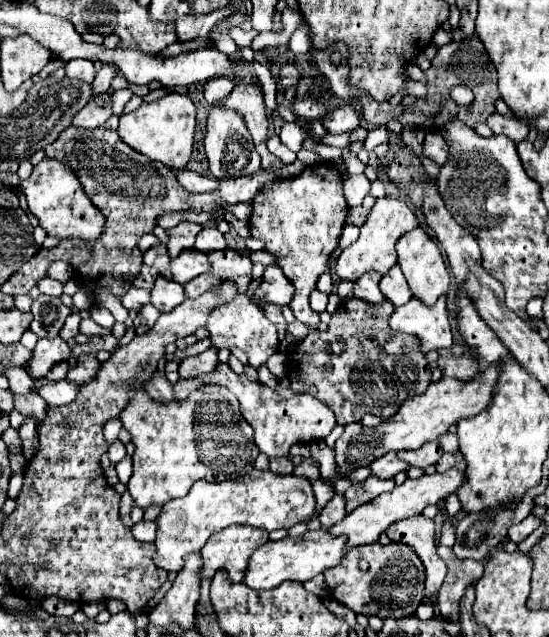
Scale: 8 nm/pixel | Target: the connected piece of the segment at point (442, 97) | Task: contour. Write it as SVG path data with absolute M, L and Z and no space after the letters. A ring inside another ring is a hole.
M478 37L452 39L448 45L438 49L436 57L432 59L432 67L424 73L426 73L428 95L424 99L416 99L416 103L412 103L408 107L402 107L402 113L398 117L402 125L414 125L414 127L422 127L422 129L430 131L430 129L436 129L436 125L440 125L440 129L442 129L454 117L464 121L466 125L476 125L478 121L486 121L486 117L494 113L494 101L500 97L498 87L496 87L496 69ZM440 53L452 53L452 55L440 55ZM454 85L470 87L474 91L476 99L464 107L456 105L450 99L450 87L454 87Z

